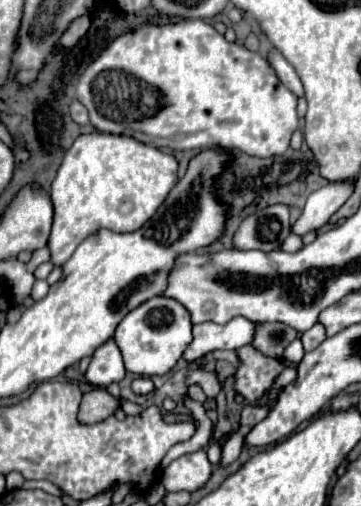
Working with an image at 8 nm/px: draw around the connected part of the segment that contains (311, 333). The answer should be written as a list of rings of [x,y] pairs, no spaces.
[[[316,323],[310,330],[304,332],[301,337],[305,352],[317,348],[327,338],[325,328],[320,323]]]

